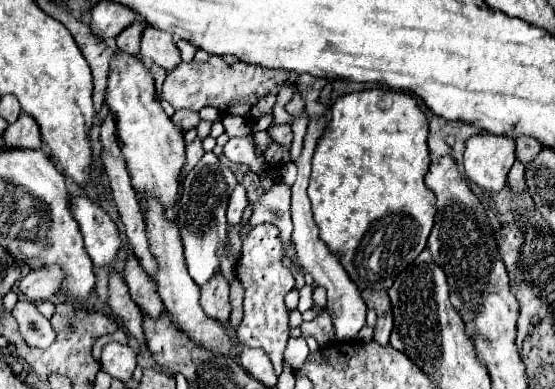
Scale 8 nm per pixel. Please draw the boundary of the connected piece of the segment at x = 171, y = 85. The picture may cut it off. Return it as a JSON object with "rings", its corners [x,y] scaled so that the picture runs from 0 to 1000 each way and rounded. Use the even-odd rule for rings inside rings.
{"rings":[[[378,144],[375,159],[328,159],[295,206],[292,257],[306,262],[317,283],[339,278],[357,288],[368,272],[386,272],[400,293],[429,293],[450,308],[454,283],[465,278],[468,293],[490,288],[497,262],[497,237],[505,216],[526,211],[526,195],[512,180],[486,180],[443,159],[407,165],[396,144]]]}

